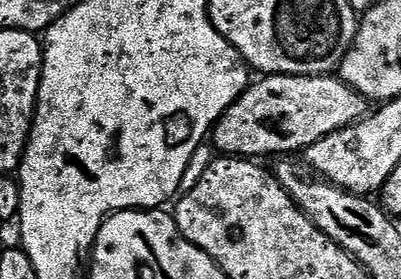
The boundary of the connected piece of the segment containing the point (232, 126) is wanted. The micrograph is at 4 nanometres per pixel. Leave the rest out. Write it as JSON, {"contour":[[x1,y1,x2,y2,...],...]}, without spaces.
{"contour":[[270,74,259,80,212,127,210,142,221,155,249,160,264,160,267,154,292,156,295,150,303,152,310,144,360,121,370,110,369,99,332,74]]}

